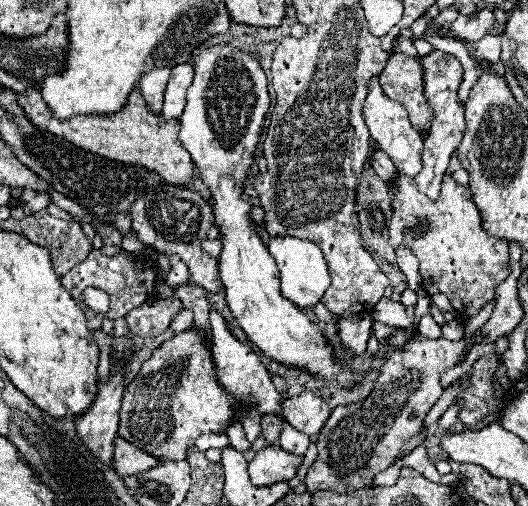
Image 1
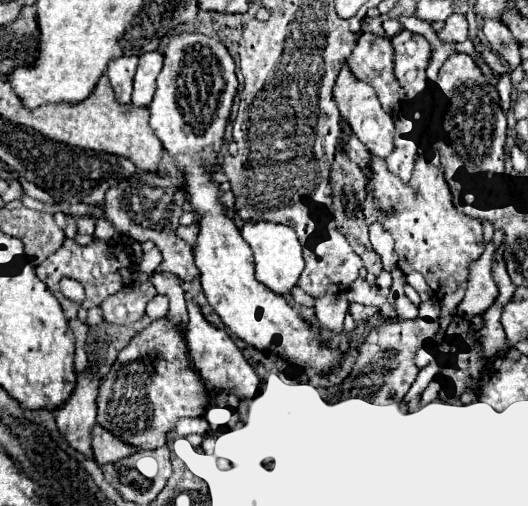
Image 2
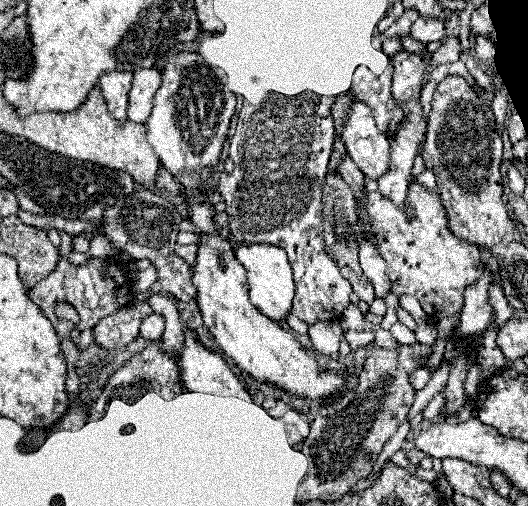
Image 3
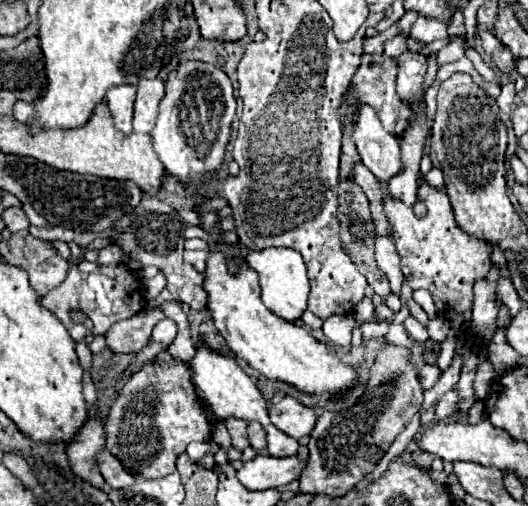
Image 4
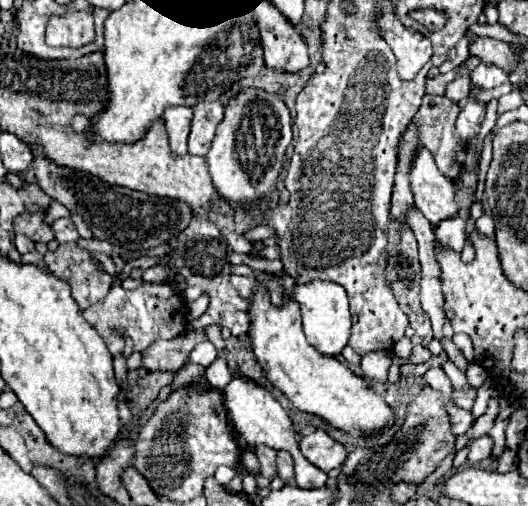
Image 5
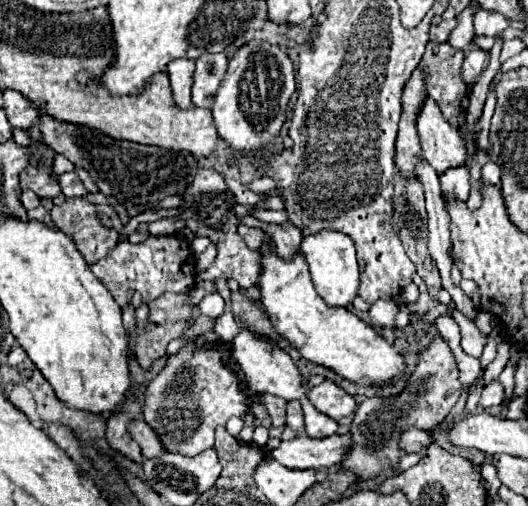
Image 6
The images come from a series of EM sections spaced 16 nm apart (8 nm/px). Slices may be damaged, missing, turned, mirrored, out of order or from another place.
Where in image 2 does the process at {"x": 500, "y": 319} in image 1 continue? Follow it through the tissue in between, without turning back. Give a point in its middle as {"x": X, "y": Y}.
{"x": 482, "y": 289}

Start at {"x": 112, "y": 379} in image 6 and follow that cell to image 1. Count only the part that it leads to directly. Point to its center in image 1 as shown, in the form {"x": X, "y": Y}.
{"x": 38, "y": 334}

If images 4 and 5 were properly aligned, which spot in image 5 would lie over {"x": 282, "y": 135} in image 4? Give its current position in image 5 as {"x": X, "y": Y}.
{"x": 337, "y": 167}

